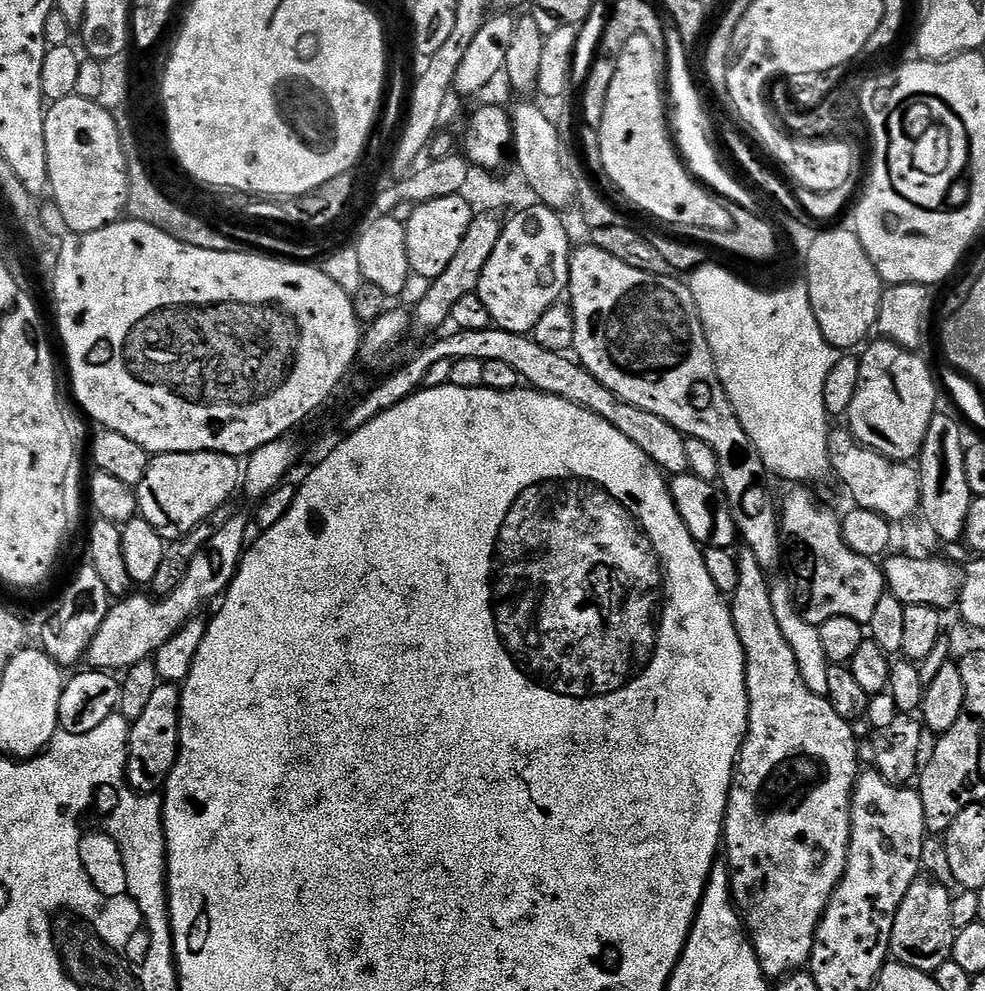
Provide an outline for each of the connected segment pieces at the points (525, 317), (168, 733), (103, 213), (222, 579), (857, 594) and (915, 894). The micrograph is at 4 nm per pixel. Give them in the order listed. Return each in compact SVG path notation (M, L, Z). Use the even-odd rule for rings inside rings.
M538 203L530 210L511 213L475 290L482 298L492 324L514 334L531 334L534 326L538 326L538 318L567 293L568 266L573 251L562 228L559 211Z
M157 684L142 715L128 729L128 784L135 792L156 794L163 789L180 753L180 693L175 684Z
M67 96L55 101L44 113L44 137L48 159L48 187L51 199L66 220L69 233L102 230L121 219L128 202L128 160L123 152L118 126L111 111L95 100Z
M236 514L221 528L215 529L213 537L202 545L186 570L186 576L176 590L155 602L151 595L129 594L117 599L106 614L98 634L90 642L86 660L96 670L127 670L138 662L149 659L162 647L187 620L193 619L196 612L207 600L223 597L228 585L236 577L240 568L240 557L246 551L246 526L249 517Z
M807 487L797 488L797 492L782 500L778 528L800 559L796 588L794 584L794 599L800 616L817 626L830 622L830 618L854 618L854 622L867 626L870 618L874 618L878 602L886 594L883 567L871 556L854 554L854 550L846 546L838 516L823 508L807 492Z
M918 878L910 886L910 890L906 890L906 898L902 898L902 902L898 906L898 914L894 918L894 930L892 931L890 956L895 963L934 974L938 970L938 966L942 966L952 958L952 947L958 931L950 918L952 897L953 893L947 887L936 883L931 878Z

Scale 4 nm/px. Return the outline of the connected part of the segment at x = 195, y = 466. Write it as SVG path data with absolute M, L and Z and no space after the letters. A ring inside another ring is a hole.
M165 452L148 461L146 478L136 489L136 507L144 521L157 531L165 542L179 539L202 523L208 522L214 510L229 503L242 484L242 468L237 457L221 452Z

